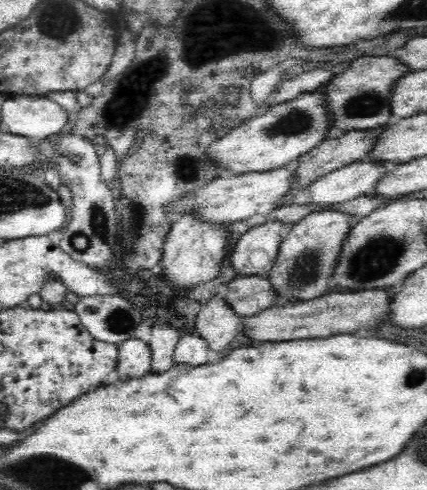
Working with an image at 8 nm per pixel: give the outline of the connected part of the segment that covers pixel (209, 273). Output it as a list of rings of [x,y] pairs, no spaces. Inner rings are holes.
[[[195,216],[178,217],[167,233],[163,256],[160,258],[165,280],[171,282],[177,290],[189,290],[193,286],[214,280],[227,254],[228,238],[228,223],[213,225],[206,224]]]

